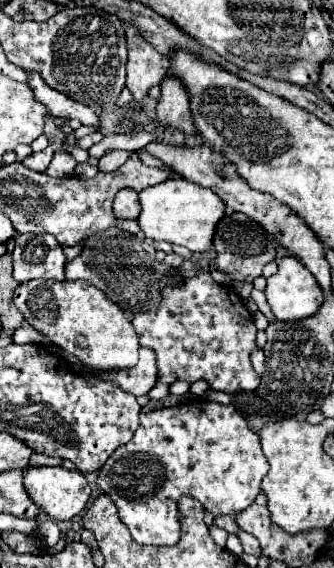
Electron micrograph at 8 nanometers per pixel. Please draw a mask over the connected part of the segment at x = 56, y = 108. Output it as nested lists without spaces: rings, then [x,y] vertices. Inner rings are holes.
[[[31,73],[29,87],[37,95],[37,101],[41,101],[49,107],[51,115],[61,117],[61,119],[77,119],[81,125],[89,125],[97,131],[101,129],[99,117],[91,107],[87,107],[83,103],[77,103],[77,101],[73,101],[73,99],[69,99],[69,97],[57,93],[57,91],[53,91],[37,73]]]

